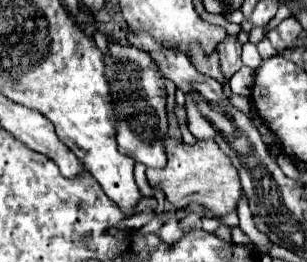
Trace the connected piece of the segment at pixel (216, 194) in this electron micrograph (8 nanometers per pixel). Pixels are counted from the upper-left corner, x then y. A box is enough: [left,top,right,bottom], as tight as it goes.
[147,138,243,216]

